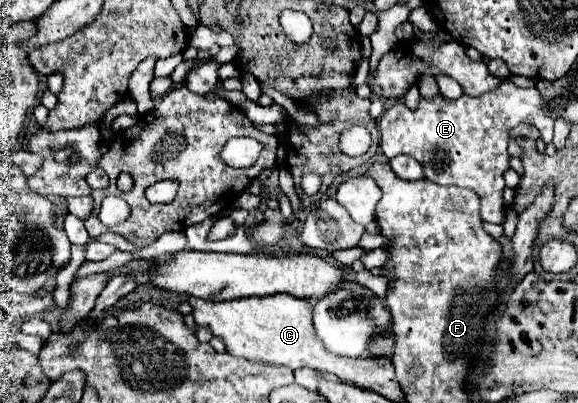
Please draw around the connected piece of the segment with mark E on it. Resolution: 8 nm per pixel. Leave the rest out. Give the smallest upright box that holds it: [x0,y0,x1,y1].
[379,81,553,223]

